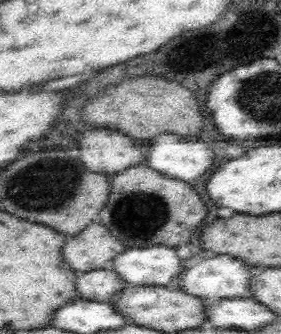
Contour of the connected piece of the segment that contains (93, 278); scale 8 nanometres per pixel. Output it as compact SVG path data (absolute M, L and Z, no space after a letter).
M109 263L103 268L86 271L74 279L74 290L82 300L93 300L97 303L109 303L108 299L118 289L128 285L121 281Z

